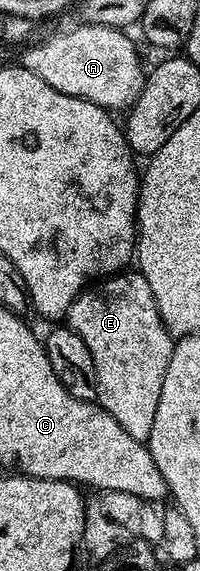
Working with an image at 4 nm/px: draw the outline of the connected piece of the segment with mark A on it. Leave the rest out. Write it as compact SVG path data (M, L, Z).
M76 24L73 30L52 34L26 47L18 62L34 76L42 76L50 88L66 92L66 96L90 100L90 104L98 104L109 112L124 112L135 104L146 75L135 44L124 34L127 33L123 29L114 26Z

